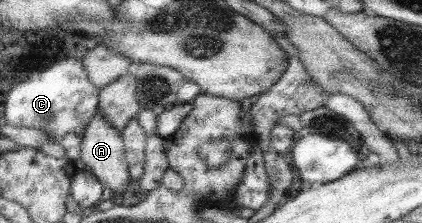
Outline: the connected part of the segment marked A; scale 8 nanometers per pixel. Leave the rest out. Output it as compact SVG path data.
M99 112L93 113L84 127L79 160L83 163L85 170L97 178L103 188L109 189L115 195L121 195L122 189L131 180L127 173L128 163L124 158L124 147L120 132L112 128L110 122Z

